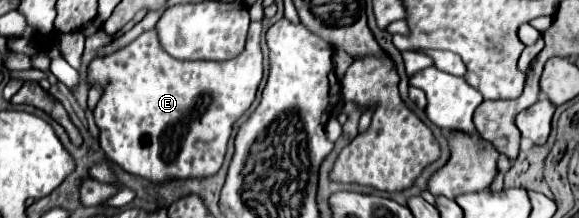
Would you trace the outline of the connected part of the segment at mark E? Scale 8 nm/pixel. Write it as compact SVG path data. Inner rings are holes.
M253 21L245 51L229 61L177 61L155 41L155 29L145 31L127 47L113 55L99 57L89 67L93 85L103 85L105 93L95 107L95 123L101 129L101 149L123 171L151 183L171 183L183 179L205 179L215 175L225 159L233 123L251 107L263 79L261 21Z

